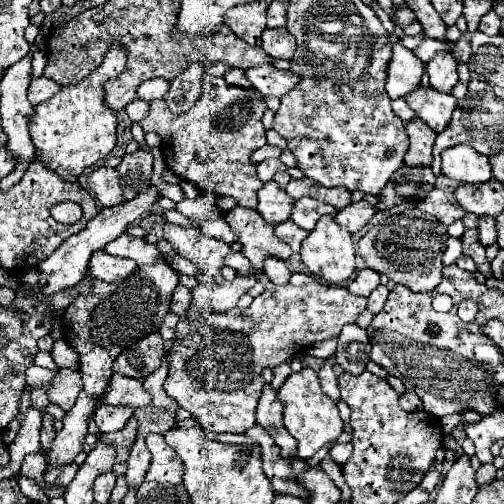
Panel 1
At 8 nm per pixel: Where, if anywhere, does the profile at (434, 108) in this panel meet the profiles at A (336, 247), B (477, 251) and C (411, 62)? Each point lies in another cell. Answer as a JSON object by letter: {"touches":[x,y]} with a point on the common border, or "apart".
{"A":"apart","B":"apart","C":{"touches":[412,91]}}

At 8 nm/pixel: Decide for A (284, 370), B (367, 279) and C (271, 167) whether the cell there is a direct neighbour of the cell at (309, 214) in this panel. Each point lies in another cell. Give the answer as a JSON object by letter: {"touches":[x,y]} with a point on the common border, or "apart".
{"A":"apart","B":"apart","C":"apart"}

